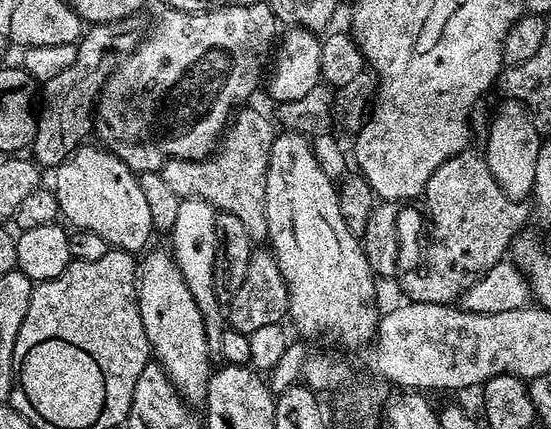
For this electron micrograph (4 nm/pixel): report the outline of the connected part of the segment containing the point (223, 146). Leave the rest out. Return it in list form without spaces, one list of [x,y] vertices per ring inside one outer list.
[[[241,107],[236,110],[235,116],[232,118],[231,124],[226,128],[218,146],[207,157],[202,157],[200,161],[188,161],[187,159],[171,159],[166,165],[159,170],[161,177],[169,186],[171,191],[175,191],[175,195],[184,198],[197,198],[212,205],[214,209],[222,213],[230,213],[235,215],[235,219],[239,219],[239,223],[243,223],[243,227],[247,227],[247,235],[249,240],[254,243],[261,243],[268,238],[269,228],[267,227],[267,171],[269,170],[269,160],[271,159],[271,147],[273,146],[273,139],[275,136],[275,125],[268,117],[265,118],[263,114],[257,109],[245,109],[249,107]]]

